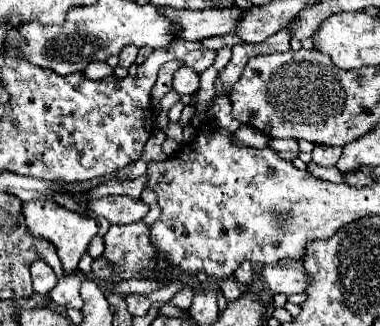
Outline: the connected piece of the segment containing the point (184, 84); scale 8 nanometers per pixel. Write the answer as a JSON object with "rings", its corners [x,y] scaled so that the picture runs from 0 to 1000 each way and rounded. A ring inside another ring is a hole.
{"rings":[[[476,206],[455,224],[455,267],[476,291],[508,291],[524,273],[524,224],[508,218],[503,206]]]}

